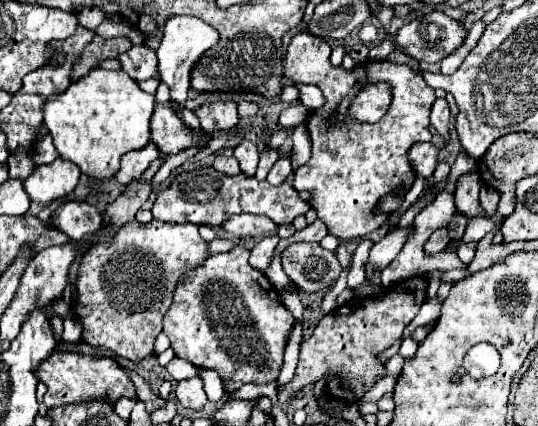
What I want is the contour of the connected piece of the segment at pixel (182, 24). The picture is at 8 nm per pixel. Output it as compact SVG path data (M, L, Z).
M173 16L165 22L163 28L163 38L157 50L159 56L159 74L161 80L171 88L171 100L179 102L181 106L187 100L187 90L189 90L189 74L197 62L197 58L201 58L201 28L203 28L203 54L217 44L217 30L213 30L213 26L209 26L207 22L203 22L201 18L195 16Z

